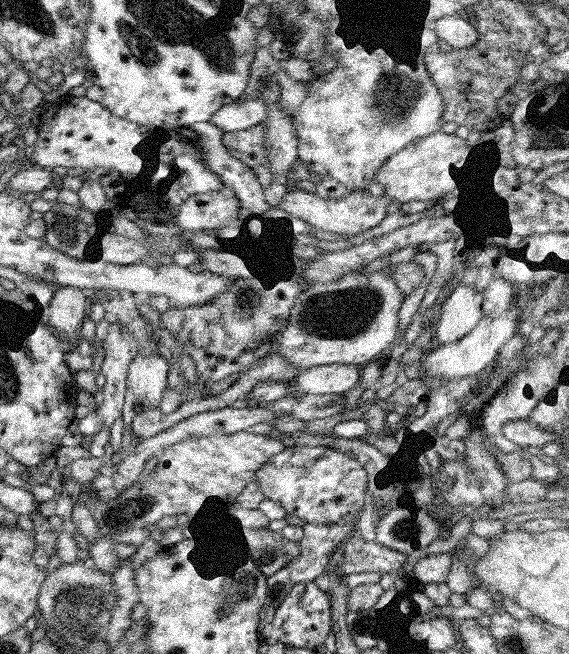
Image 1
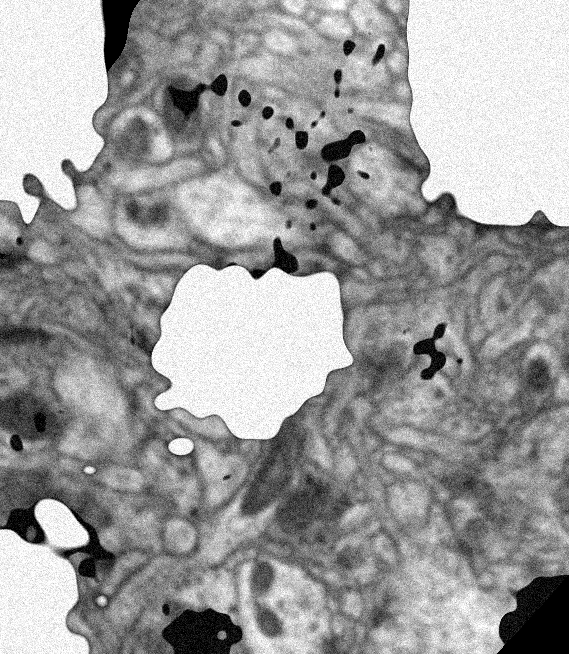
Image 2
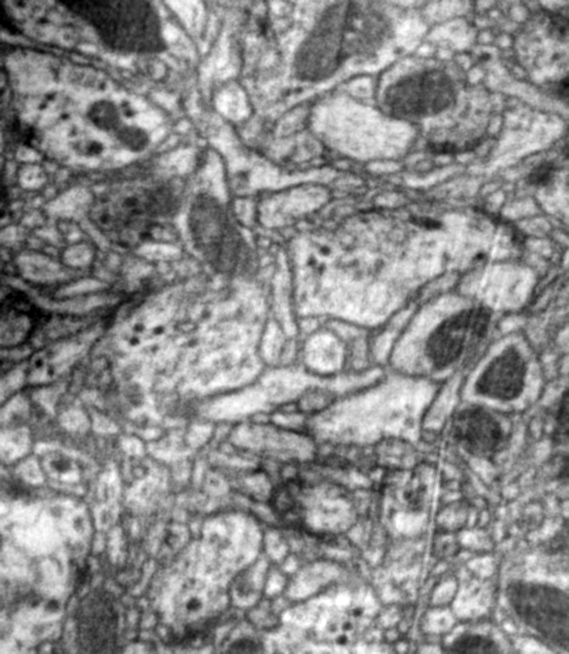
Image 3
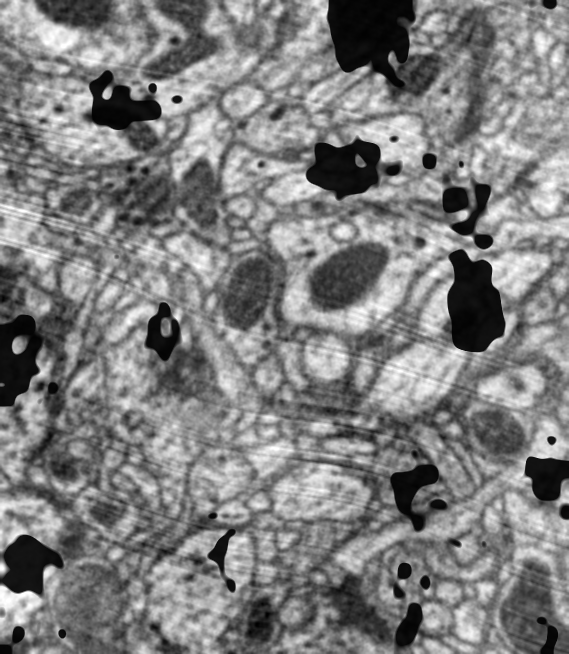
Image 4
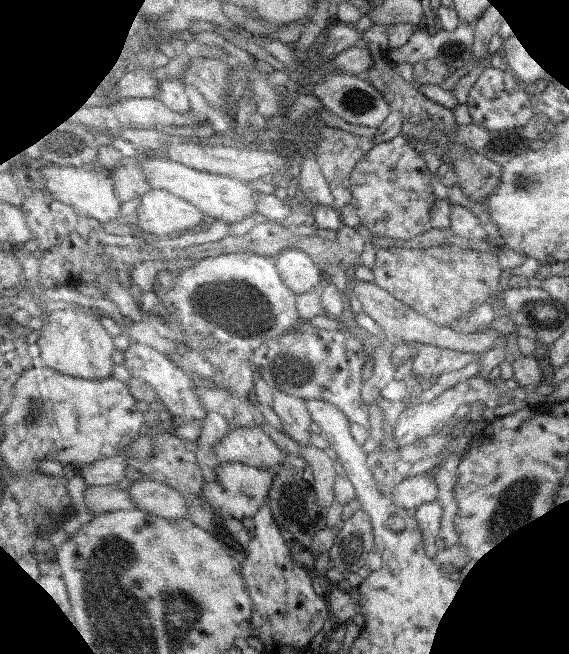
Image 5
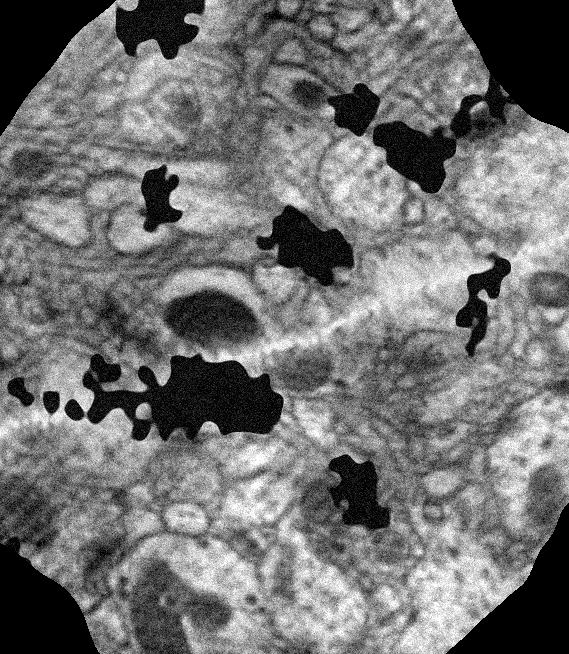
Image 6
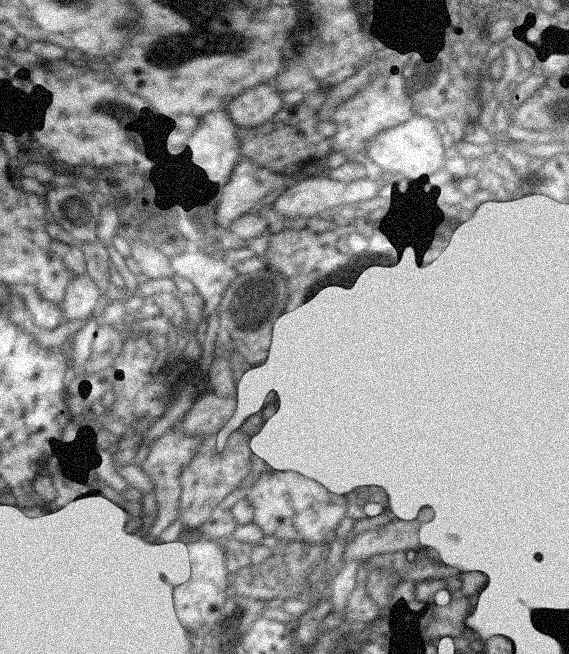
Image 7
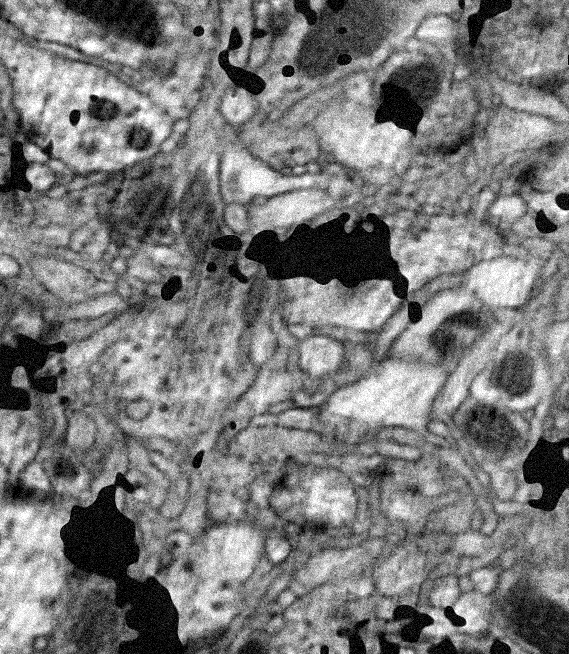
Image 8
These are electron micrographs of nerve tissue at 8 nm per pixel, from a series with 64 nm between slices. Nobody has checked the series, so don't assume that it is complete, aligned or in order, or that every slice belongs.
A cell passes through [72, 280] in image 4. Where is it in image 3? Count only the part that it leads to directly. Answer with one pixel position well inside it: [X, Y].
[51, 273]

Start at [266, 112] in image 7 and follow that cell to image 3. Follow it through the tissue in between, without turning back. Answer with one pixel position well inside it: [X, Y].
[231, 102]

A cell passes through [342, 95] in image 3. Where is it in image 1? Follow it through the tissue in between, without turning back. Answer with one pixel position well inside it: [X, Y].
[436, 165]

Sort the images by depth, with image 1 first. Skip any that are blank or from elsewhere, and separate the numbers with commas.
1, 5, 6, 7, 4, 2, 8, 3

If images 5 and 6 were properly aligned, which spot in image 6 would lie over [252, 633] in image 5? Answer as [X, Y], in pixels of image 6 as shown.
[279, 634]

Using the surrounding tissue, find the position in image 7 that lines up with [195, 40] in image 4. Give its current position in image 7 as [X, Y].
[203, 35]

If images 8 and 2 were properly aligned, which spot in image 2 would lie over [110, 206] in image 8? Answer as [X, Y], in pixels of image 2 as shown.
[324, 536]

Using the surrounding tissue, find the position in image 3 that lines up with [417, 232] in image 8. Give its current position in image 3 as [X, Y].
[426, 226]

